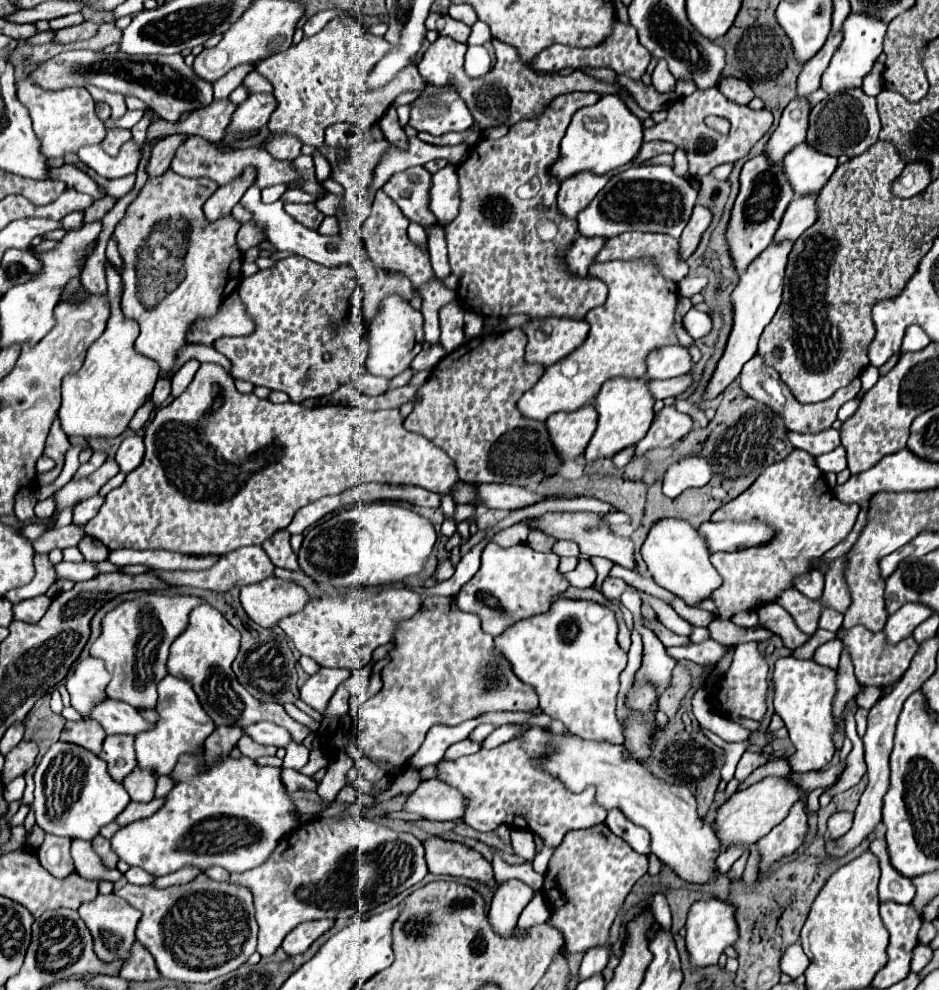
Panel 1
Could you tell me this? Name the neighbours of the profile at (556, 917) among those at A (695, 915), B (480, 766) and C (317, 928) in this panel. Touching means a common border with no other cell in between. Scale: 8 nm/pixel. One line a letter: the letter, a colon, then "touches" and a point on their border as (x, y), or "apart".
A: apart
B: touches (563, 838)
C: apart

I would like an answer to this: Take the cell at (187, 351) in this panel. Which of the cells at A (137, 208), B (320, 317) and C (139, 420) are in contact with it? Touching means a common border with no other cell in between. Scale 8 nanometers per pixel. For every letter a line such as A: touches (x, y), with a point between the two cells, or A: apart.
A: touches (176, 358)
B: touches (224, 356)
C: apart

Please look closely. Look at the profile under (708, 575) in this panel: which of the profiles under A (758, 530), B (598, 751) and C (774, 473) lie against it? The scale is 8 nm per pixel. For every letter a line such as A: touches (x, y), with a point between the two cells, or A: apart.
A: touches (704, 541)
B: apart
C: touches (718, 574)

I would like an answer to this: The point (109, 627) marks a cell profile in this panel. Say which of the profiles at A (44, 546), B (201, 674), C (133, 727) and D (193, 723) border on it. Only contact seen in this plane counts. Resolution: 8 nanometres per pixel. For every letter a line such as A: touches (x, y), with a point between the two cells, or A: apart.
A: apart
B: touches (178, 635)
C: touches (122, 701)
D: touches (157, 689)

